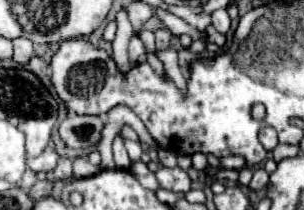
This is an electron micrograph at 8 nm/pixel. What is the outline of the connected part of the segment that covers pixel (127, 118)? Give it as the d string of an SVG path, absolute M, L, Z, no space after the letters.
M115 105L109 113L107 113L107 123L105 123L105 129L103 129L103 135L101 135L101 141L97 145L99 153L101 153L101 169L115 169L115 163L113 163L113 153L111 153L111 143L113 139L119 135L121 127L123 125L129 125L137 131L137 135L141 137L143 143L147 143L151 149L159 151L161 147L155 143L155 139L149 135L147 127L143 125L143 121L127 107L127 105Z

